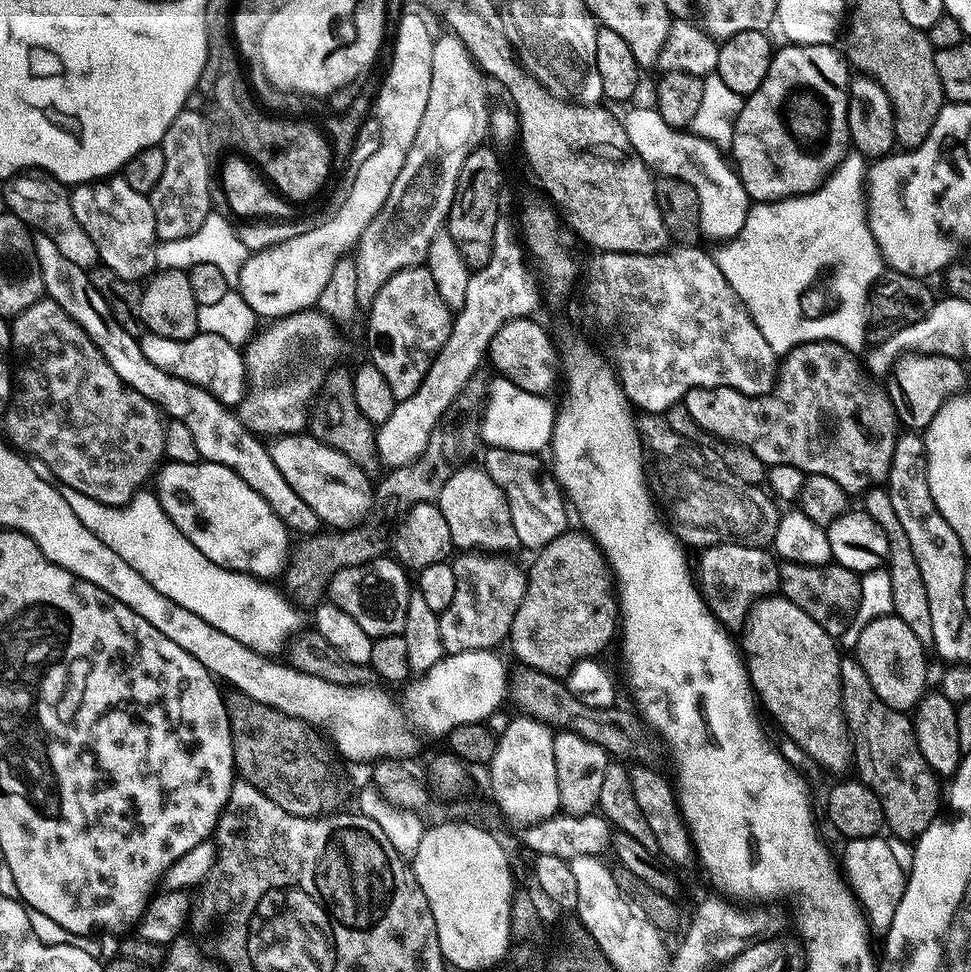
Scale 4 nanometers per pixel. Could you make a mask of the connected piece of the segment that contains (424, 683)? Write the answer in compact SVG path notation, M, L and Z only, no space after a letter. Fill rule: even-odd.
M491 649L447 653L426 673L413 679L404 692L411 724L432 736L445 737L454 726L481 723L507 699L508 668Z

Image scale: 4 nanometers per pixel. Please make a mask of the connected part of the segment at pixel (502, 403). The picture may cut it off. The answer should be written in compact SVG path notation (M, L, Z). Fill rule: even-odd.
M496 378L488 385L484 410L480 413L480 439L488 448L505 448L511 452L540 454L551 445L556 408L548 396L530 394L514 382Z

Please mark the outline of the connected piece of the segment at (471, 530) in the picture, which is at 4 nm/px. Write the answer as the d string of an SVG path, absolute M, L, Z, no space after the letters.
M465 466L459 468L440 488L438 507L446 522L446 530L456 550L492 550L500 540L500 535L510 528L508 505L504 503L504 494L490 478L483 467Z

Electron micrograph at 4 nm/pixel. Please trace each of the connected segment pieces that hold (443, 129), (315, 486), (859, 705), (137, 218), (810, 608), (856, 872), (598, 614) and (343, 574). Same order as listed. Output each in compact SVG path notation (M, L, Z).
M449 34L449 36L437 35L433 39L430 98L426 98L426 111L422 114L421 124L418 125L418 134L414 134L414 146L410 146L410 154L406 154L406 163L402 166L401 173L394 180L390 194L383 199L379 214L372 219L370 226L364 229L354 254L358 278L356 299L361 305L371 305L372 299L376 297L378 290L382 290L384 283L403 268L423 265L431 242L447 225L448 215L456 197L458 174L462 174L462 162L466 162L466 158L470 158L474 149L481 147L490 136L488 85L489 81L472 60L460 37Z
M309 434L277 436L271 441L270 451L274 466L278 466L278 470L282 470L282 478L290 482L290 490L294 490L294 494L298 494L298 498L302 498L302 502L306 502L306 506L310 506L310 510L318 514L321 525L332 530L352 528L373 511L373 481L368 481L368 476L364 473L367 471L346 454L324 445Z
M855 658L840 661L840 698L852 739L855 771L860 771L859 779L874 790L882 806L887 831L892 831L900 840L919 840L933 820L941 815L942 788L940 792L941 781L926 758L922 758L922 750L918 750L911 719L876 699L866 670L862 670Z
M117 174L103 180L93 180L91 184L77 184L71 189L74 216L90 234L100 255L100 264L114 270L127 280L143 281L157 271L156 246L158 237L154 210L148 196L138 194L130 187L123 175Z
M781 563L778 592L794 602L798 610L803 610L810 618L814 618L814 622L818 622L822 630L829 632L833 638L840 638L848 627L853 627L860 600L861 577L838 563L833 563L831 568L832 572L824 573L824 570L814 566Z
M874 835L870 838L852 839L848 840L844 850L844 864L842 860L842 866L846 873L846 878L849 887L853 891L853 895L857 899L857 903L860 905L865 917L869 922L869 927L879 934L887 933L890 922L894 920L894 913L898 908L898 903L902 900L902 894L905 892L905 886L907 884L907 875L905 869L902 870L902 866L894 854L891 846L882 839L882 836Z
M561 531L539 553L540 556L527 569L528 585L522 602L514 614L514 622L508 631L512 652L525 668L536 668L548 676L562 678L580 660L598 656L608 639L618 630L618 604L610 591L610 569L604 553L596 547L596 541L583 531Z
M381 558L364 565L340 569L329 581L326 596L336 604L370 637L399 636L406 622L406 606L410 591L410 576L403 564L392 558Z

